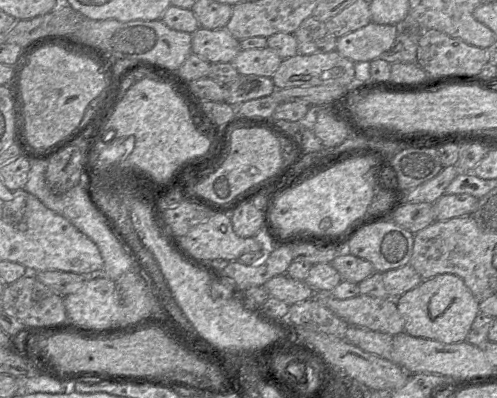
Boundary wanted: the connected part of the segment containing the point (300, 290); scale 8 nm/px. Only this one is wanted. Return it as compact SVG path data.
M287 274L275 276L263 286L270 297L275 297L288 305L308 300L315 294L304 281L292 279Z

